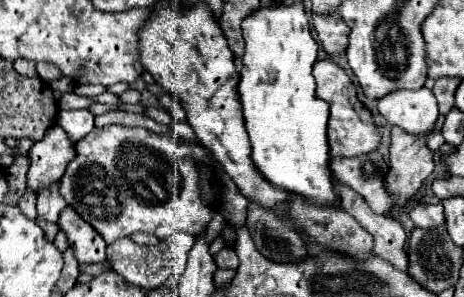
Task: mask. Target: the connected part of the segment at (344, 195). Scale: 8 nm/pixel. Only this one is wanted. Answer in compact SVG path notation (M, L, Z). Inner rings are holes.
M340 185L340 205L374 237L374 253L378 257L386 259L400 271L408 271L408 255L404 251L406 233L398 219L376 215L364 199L346 185Z

